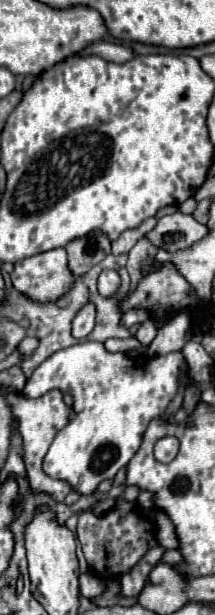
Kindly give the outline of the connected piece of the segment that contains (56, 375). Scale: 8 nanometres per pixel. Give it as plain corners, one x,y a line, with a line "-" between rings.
84,341
54,353
22,389
26,399
40,397
42,389
60,389
74,401
76,417
50,445
44,457
44,471
50,477
66,479
84,495
92,493
100,481
112,479
136,455
148,423
158,419
178,395
182,375
188,375
188,367
178,351
156,357
130,357
110,353
102,343

